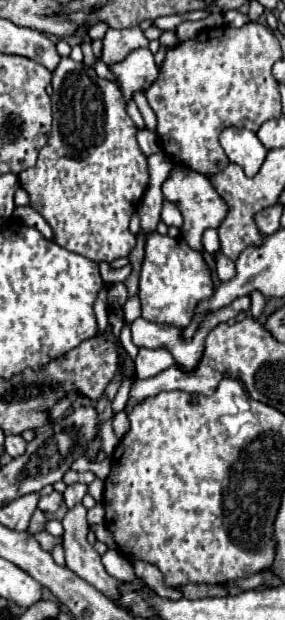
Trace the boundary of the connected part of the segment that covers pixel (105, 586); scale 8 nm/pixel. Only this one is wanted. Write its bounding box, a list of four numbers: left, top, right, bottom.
[64,503,120,597]

